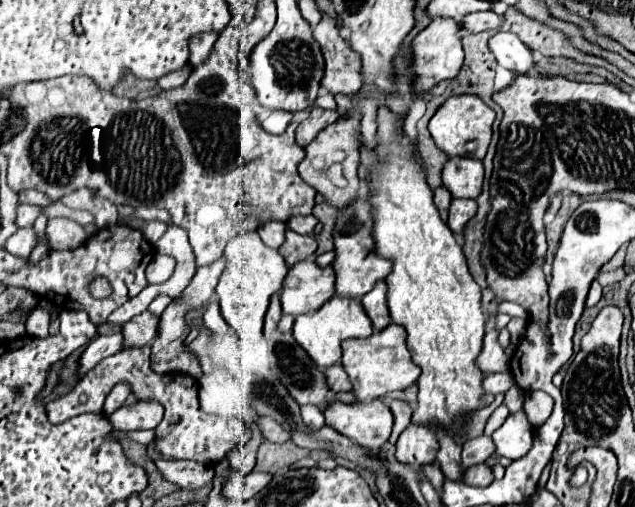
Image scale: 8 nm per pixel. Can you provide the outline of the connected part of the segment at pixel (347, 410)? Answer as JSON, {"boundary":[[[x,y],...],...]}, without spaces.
{"boundary":[[[381,399],[351,405],[337,401],[325,411],[325,423],[349,439],[355,439],[359,445],[377,449],[391,435],[393,415]]]}

